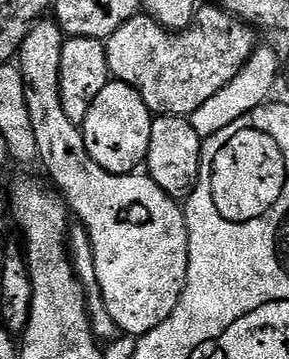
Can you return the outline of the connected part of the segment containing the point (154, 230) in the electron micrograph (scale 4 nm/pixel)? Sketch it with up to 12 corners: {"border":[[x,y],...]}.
{"border":[[64,33],[16,57],[38,159],[91,238],[122,334],[156,330],[186,285],[186,214],[117,176],[60,102]]}

